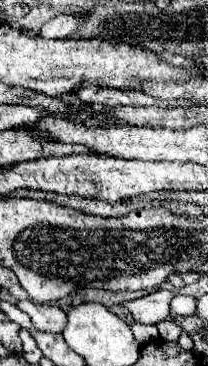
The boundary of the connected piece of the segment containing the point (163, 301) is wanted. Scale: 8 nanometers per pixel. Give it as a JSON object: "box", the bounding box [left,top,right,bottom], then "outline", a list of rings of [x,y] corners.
{"box":[122,290,174,324],"outline":[[[156,290],[144,298],[132,300],[132,302],[124,302],[122,306],[126,306],[132,312],[132,318],[136,322],[142,324],[156,324],[162,322],[170,316],[170,302],[174,298],[174,292],[170,290]]]}

